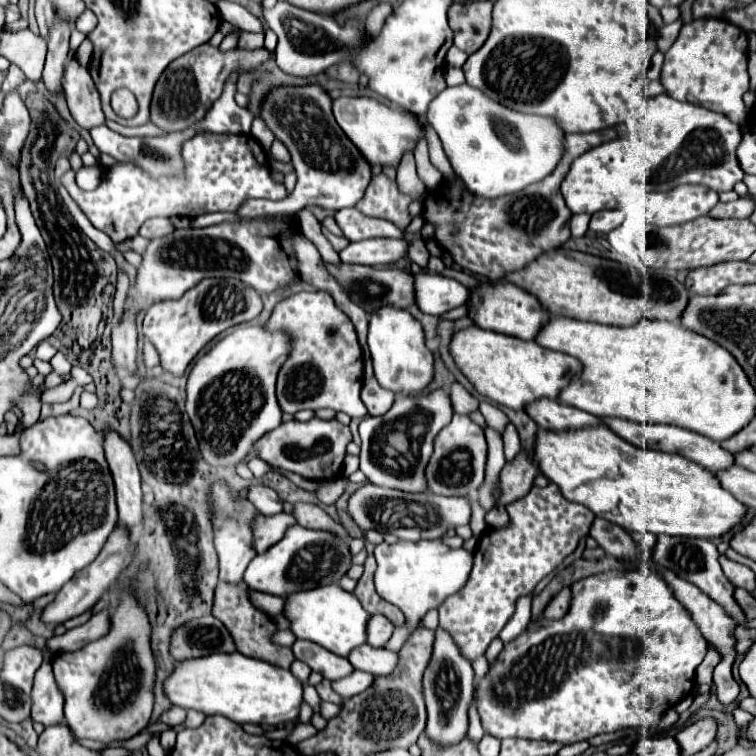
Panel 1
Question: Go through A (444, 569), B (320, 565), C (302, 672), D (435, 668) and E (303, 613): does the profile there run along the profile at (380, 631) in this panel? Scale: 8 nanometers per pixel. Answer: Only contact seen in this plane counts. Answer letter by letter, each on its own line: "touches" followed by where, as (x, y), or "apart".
A: touches (389, 637)
B: apart
C: apart
D: apart
E: touches (365, 628)

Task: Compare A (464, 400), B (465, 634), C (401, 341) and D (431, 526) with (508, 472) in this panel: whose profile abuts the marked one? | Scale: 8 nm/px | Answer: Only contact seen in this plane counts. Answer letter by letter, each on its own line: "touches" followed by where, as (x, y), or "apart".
A: apart
B: touches (520, 498)
C: apart
D: apart

